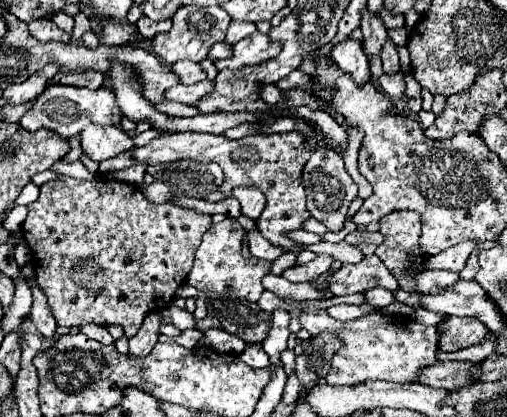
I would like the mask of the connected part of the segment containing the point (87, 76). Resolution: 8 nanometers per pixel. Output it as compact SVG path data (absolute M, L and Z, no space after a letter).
M80 72L80 74L56 74L56 78L52 82L58 84L72 84L72 86L86 86L90 90L98 90L104 86L104 74L100 72Z

